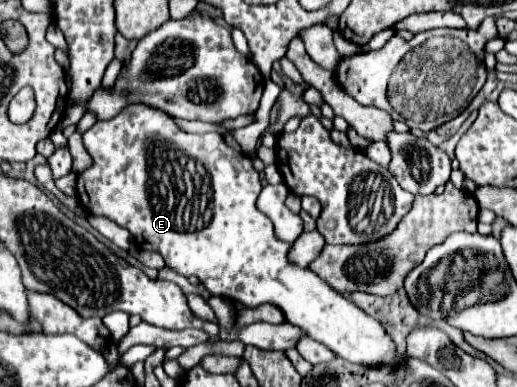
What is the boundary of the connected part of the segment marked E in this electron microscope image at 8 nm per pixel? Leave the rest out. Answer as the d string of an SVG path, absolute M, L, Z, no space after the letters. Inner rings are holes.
M134 104L112 120L96 122L82 138L88 154L94 158L94 166L78 174L80 204L90 214L106 216L126 228L140 250L158 252L166 266L176 268L182 276L198 276L212 296L242 300L248 308L260 304L278 306L290 324L298 326L344 360L358 364L388 364L390 370L402 368L404 360L394 356L394 342L380 322L330 288L310 268L300 268L288 260L292 246L276 238L272 220L256 208L262 184L252 160L230 148L222 134L184 132L164 110Z

